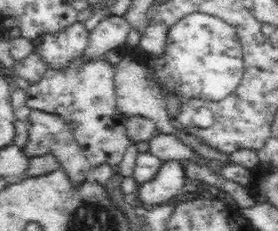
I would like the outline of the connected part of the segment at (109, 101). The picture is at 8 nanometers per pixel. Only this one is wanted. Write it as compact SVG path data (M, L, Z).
M81 55L73 56L66 64L50 66L45 75L26 89L26 104L31 109L48 111L60 115L71 125L77 143L83 149L85 157L94 166L99 162L109 162L111 165L119 165L125 150L131 145L130 139L125 132L124 121L126 116L116 104L115 75L117 64L109 59L109 55Z

